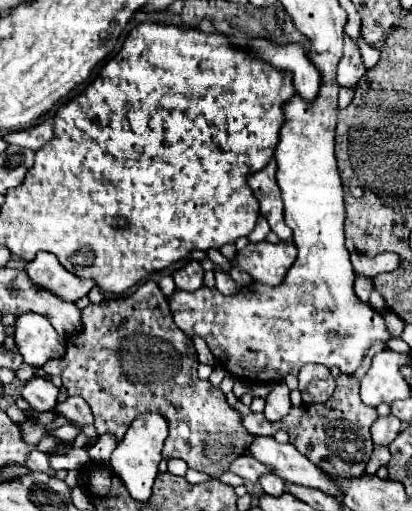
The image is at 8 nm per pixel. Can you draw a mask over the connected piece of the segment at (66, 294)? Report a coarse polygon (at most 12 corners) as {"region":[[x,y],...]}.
{"region":[[49,252],[23,268],[37,288],[69,302],[95,286],[61,268]]}

